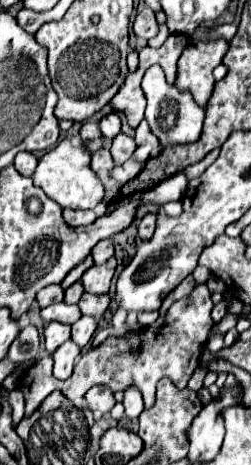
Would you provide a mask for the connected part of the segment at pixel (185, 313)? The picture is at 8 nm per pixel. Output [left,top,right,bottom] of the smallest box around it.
[22,285,214,415]

